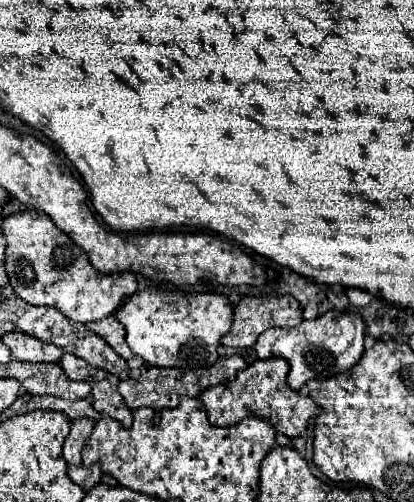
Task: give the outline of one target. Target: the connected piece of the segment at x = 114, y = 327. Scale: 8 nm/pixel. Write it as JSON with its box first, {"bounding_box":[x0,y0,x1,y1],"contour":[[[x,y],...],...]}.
{"bounding_box":[87,314,145,368],"contour":[[[113,314],[107,316],[107,318],[103,318],[103,320],[99,320],[99,322],[87,324],[87,328],[89,328],[91,332],[95,332],[97,336],[101,336],[107,344],[111,344],[111,348],[127,360],[129,368],[141,368],[141,366],[145,364],[145,362],[143,362],[137,354],[133,354],[133,352],[129,350],[129,346],[125,344],[125,328],[121,326],[121,322],[119,322]]]}

